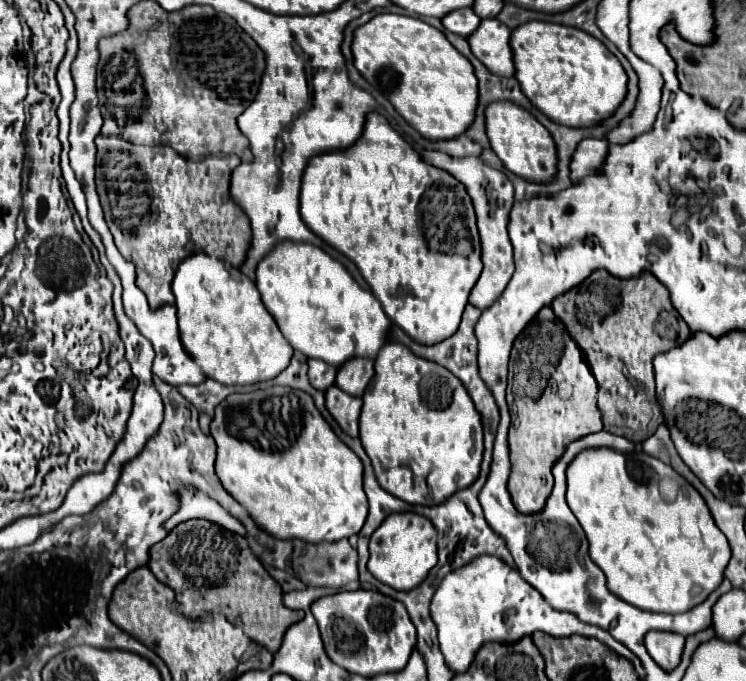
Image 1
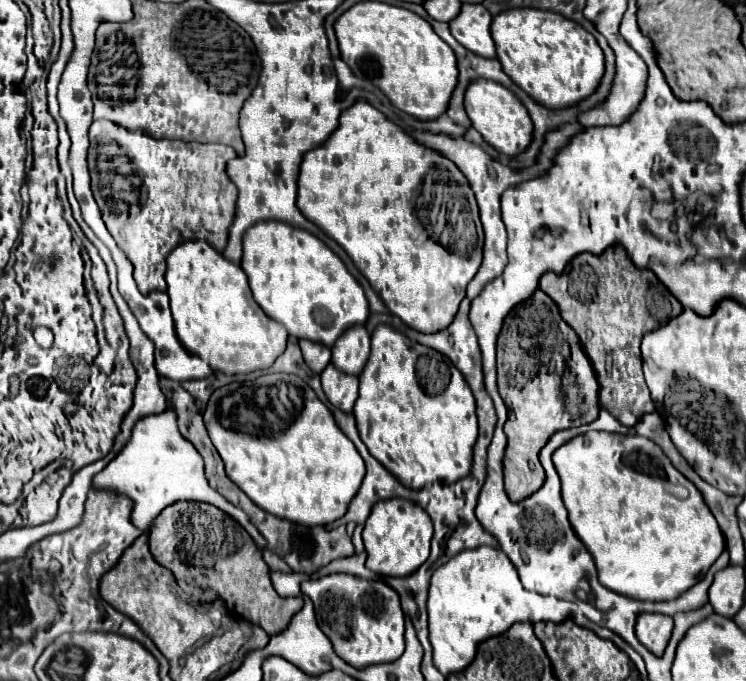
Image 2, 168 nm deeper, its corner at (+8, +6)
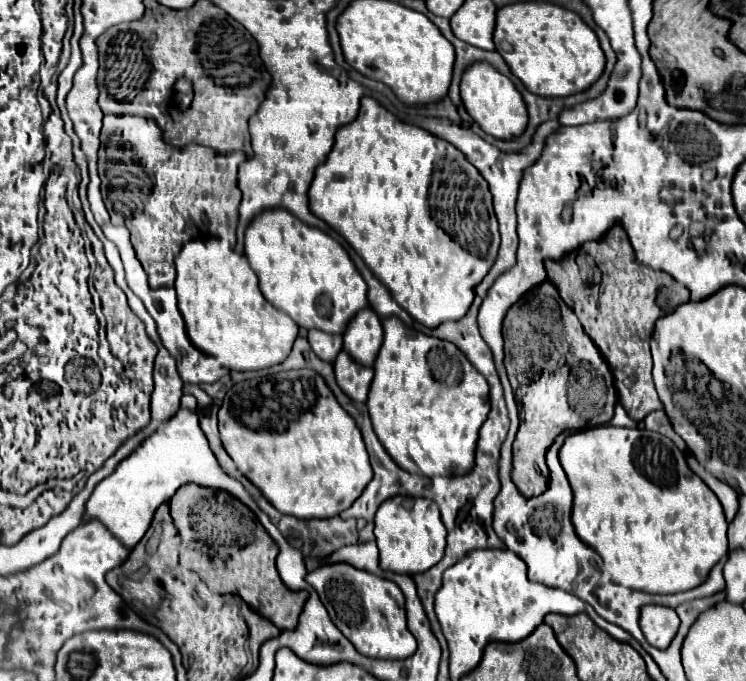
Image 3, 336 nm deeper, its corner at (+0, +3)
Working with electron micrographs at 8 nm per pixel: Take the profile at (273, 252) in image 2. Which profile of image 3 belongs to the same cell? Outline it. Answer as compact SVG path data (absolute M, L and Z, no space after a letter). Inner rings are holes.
M270 209L258 213L256 221L248 225L244 233L244 255L250 261L250 267L260 279L262 295L280 311L288 313L300 327L304 329L322 329L326 333L344 333L348 321L364 307L368 307L366 299L366 283L362 275L356 271L352 259L348 257L346 249L320 231L318 227L302 223L298 217L292 217L286 209Z

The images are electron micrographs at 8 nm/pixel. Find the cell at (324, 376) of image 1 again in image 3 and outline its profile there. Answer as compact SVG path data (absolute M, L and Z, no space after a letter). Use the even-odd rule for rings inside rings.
M310 329L308 331L308 341L310 347L314 349L314 353L322 359L332 363L336 359L336 355L342 351L342 335L332 335L332 333L324 333L324 331L316 331Z

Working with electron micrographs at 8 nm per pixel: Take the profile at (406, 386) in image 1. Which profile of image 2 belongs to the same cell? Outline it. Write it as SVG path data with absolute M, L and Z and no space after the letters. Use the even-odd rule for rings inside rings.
M382 324L372 334L372 352L360 374L360 396L354 404L354 418L368 452L410 490L422 490L436 482L452 484L472 470L472 446L478 436L478 424L474 396L464 376L446 356L412 342L392 326Z

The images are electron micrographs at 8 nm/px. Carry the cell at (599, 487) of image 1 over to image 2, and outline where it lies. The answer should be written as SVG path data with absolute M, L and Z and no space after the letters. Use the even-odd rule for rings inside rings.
M586 432L554 452L562 480L562 498L576 536L592 554L598 580L612 592L644 602L668 602L692 588L724 550L724 538L702 494L664 456L660 446L644 436Z

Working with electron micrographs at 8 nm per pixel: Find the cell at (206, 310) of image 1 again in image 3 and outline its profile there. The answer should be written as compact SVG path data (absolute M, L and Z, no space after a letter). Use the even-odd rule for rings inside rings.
M210 237L188 241L176 255L178 309L190 341L234 371L254 371L282 363L298 335L298 325L270 305L258 289L258 277L242 253Z

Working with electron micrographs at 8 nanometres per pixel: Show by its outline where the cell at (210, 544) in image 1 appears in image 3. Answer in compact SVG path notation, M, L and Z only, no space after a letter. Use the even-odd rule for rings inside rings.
M182 485L174 493L174 497L170 501L170 509L172 509L172 519L182 537L180 555L182 555L182 563L186 567L194 569L214 593L240 595L256 613L270 619L278 629L296 627L298 617L304 609L304 603L308 599L308 591L292 591L286 585L282 585L282 579L278 577L278 571L276 571L278 545L274 543L274 539L270 535L266 537L266 529L260 525L260 521L256 521L256 515L242 501L238 501L234 497L234 505L232 505L232 495L222 489L204 489L200 485Z

